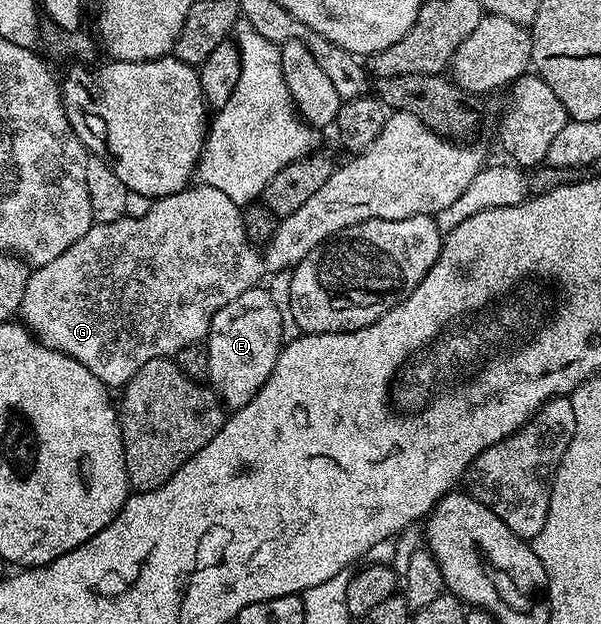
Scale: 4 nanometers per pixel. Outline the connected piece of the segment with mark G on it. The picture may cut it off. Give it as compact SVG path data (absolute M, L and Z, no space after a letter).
M394 111L388 117L387 123L381 128L377 140L371 147L364 150L362 154L348 157L346 159L348 162L344 166L342 164L336 165L335 171L329 176L329 180L325 180L325 184L321 184L321 188L317 188L317 192L313 192L313 196L309 196L309 200L305 200L305 204L301 204L301 208L297 208L297 212L293 212L276 225L275 237L266 243L267 255L264 258L259 255L260 247L248 240L243 227L243 215L240 207L238 205L235 207L235 202L226 194L226 189L209 188L202 184L195 184L176 194L156 198L148 205L151 207L144 214L137 215L136 218L124 216L112 222L95 222L89 228L89 232L85 232L85 236L81 236L81 240L77 240L69 248L65 248L65 252L61 252L61 256L57 256L57 260L49 260L49 264L34 267L27 275L25 294L19 305L18 317L23 325L40 342L47 345L50 350L60 350L61 353L73 360L85 364L85 368L89 368L89 372L93 372L93 376L97 376L97 380L101 380L104 386L122 388L135 375L137 368L149 364L149 360L170 358L181 348L185 348L185 344L203 342L207 337L211 321L216 312L225 304L229 304L229 300L241 296L241 292L260 285L264 281L262 278L265 277L264 279L266 279L268 277L267 266L271 269L271 272L293 268L305 255L313 252L313 248L317 248L323 243L326 238L331 238L337 232L355 226L359 222L368 222L374 218L377 220L405 220L409 216L417 216L418 214L434 216L441 212L441 208L449 208L449 204L453 204L453 200L457 200L457 196L461 196L461 192L465 192L465 188L469 188L469 184L473 184L473 176L477 176L477 172L482 170L485 165L482 152L475 146L467 145L471 144L460 144L450 138L442 138L440 134L428 128L424 122L417 120L417 116L409 116L409 112Z

